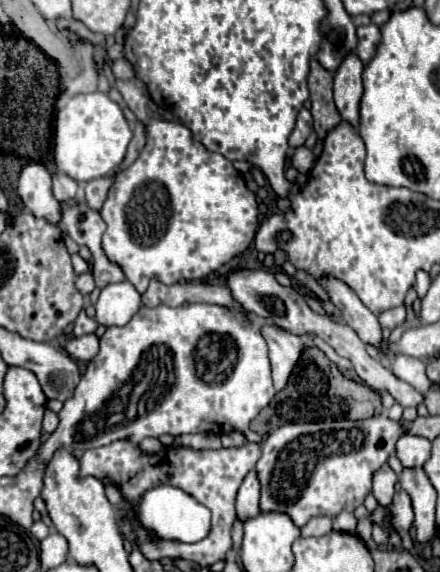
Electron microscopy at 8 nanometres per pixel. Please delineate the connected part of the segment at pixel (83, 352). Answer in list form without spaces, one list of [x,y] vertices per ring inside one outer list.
[[[72,334],[60,336],[58,344],[78,360],[92,360],[98,352],[98,336],[96,334],[86,334],[80,338],[72,338]]]

